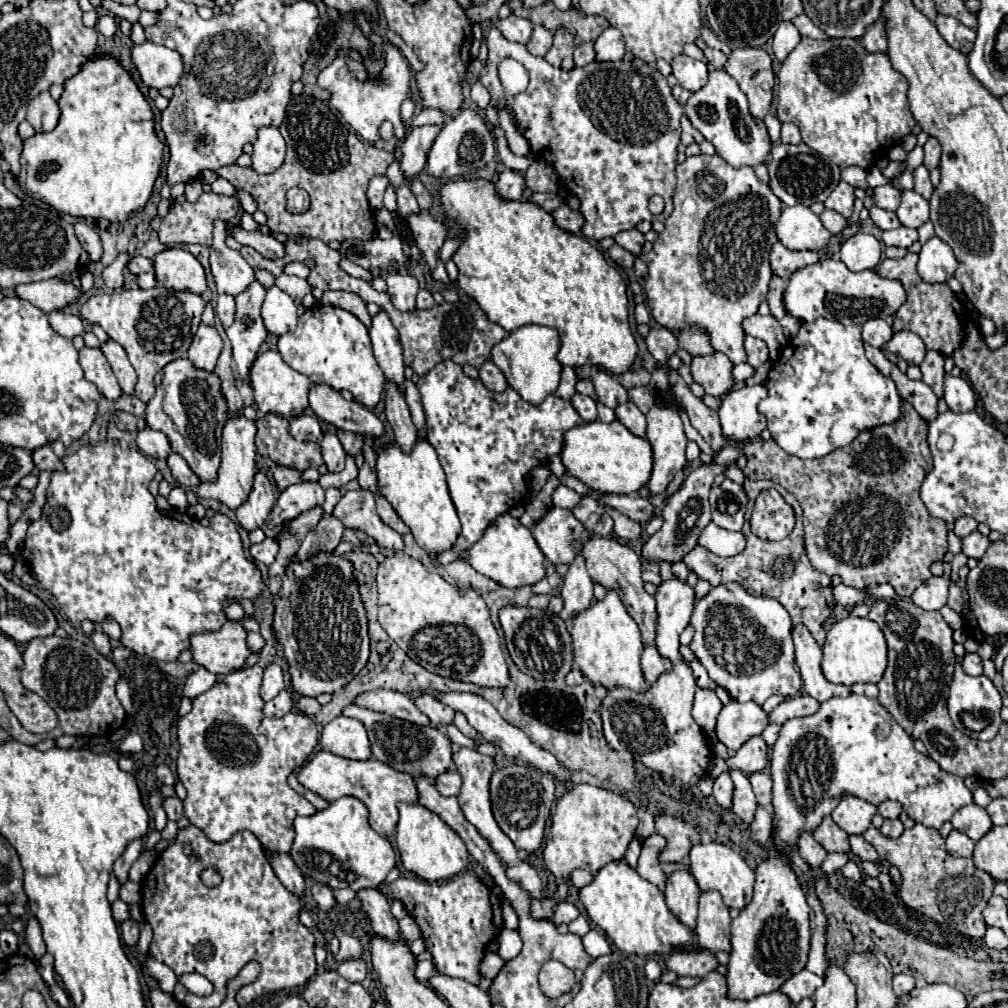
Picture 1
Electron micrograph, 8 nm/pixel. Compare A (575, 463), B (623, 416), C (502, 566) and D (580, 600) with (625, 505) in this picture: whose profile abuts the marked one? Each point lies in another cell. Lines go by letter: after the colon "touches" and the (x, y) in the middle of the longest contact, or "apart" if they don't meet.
A: touches (619, 494)
B: apart
C: apart
D: apart

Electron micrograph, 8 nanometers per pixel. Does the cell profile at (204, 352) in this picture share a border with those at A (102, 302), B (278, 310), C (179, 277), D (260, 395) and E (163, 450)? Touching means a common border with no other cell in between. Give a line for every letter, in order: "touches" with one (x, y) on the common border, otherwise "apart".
A: touches (192, 340)
B: apart
C: apart
D: apart
E: apart

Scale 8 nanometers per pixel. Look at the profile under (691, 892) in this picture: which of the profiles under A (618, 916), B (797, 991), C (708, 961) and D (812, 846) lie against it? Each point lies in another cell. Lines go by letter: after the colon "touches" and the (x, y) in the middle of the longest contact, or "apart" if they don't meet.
A: touches (674, 914)
B: apart
C: apart
D: apart

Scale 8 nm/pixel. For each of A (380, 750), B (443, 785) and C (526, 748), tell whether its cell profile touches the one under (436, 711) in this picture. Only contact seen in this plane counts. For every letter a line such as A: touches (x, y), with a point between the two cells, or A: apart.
A: touches (436, 726)
B: apart
C: touches (439, 701)

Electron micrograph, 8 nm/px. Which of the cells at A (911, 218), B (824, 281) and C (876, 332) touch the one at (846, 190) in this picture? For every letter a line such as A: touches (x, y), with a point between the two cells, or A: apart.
A: apart
B: apart
C: apart

